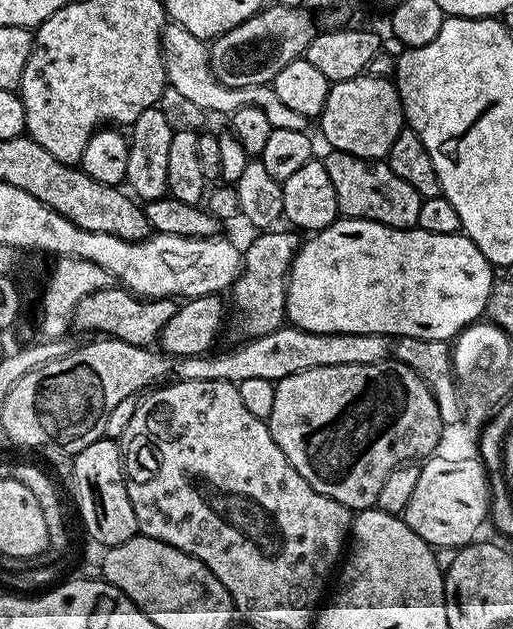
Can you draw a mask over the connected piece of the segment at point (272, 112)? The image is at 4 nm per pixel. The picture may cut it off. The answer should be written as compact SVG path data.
M172 23L166 24L161 33L161 51L165 58L165 80L168 88L181 92L184 97L191 99L191 103L205 110L206 114L231 115L244 105L258 105L267 115L272 128L287 131L310 128L310 118L299 115L299 111L291 111L291 107L280 102L279 98L273 96L268 88L229 89L223 83L219 83L209 66L209 45L202 38L191 35L191 31Z

